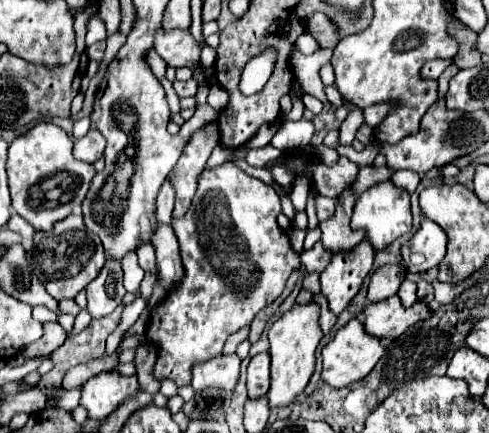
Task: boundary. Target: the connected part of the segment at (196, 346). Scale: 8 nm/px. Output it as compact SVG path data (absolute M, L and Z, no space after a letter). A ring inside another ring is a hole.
M233 163L205 169L197 183L197 193L185 217L171 221L181 245L185 277L181 285L177 289L171 289L167 297L153 309L151 325L147 329L147 337L159 349L153 371L155 377L173 379L179 387L189 385L193 363L217 357L217 353L223 351L227 337L241 327L251 325L253 317L281 295L291 271L301 267L299 255L291 249L287 233L277 227L281 203L273 187L265 185L255 177L245 175Z

